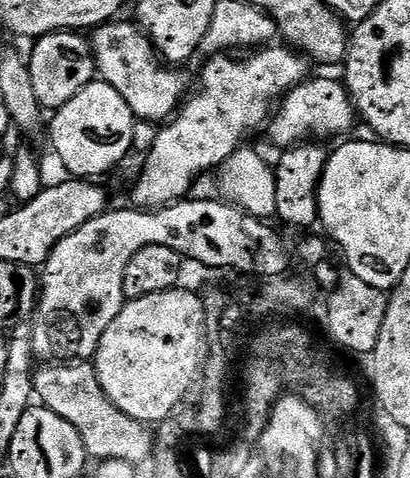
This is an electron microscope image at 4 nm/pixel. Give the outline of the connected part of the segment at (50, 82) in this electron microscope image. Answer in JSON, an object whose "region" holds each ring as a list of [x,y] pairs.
{"region":[[[55,32],[41,36],[31,45],[32,56],[27,57],[30,79],[38,94],[38,102],[46,110],[66,106],[87,84],[97,79],[96,57],[92,55],[92,45],[87,35],[78,32]]]}

